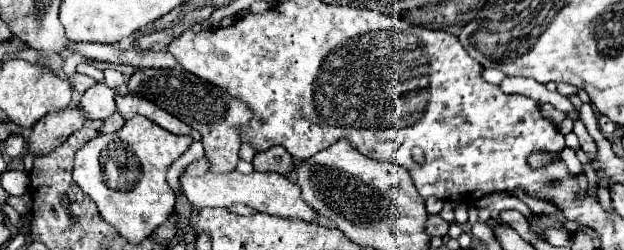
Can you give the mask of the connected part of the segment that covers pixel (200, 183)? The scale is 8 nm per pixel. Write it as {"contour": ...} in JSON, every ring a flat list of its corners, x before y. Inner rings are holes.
{"contour":[[234,169,234,171,228,171,228,173,208,171,208,173,196,177,196,175,190,175,190,173,184,171,180,175,180,185,182,185,182,193,198,209,202,209,202,207,230,207,234,203,244,203,244,205,250,205,250,207,258,209,260,213,288,217,288,219,302,219,302,221,308,221,308,223,318,217,318,213,302,201,300,187,296,183,288,181,280,173,252,171,250,175,242,175,240,171]]}

